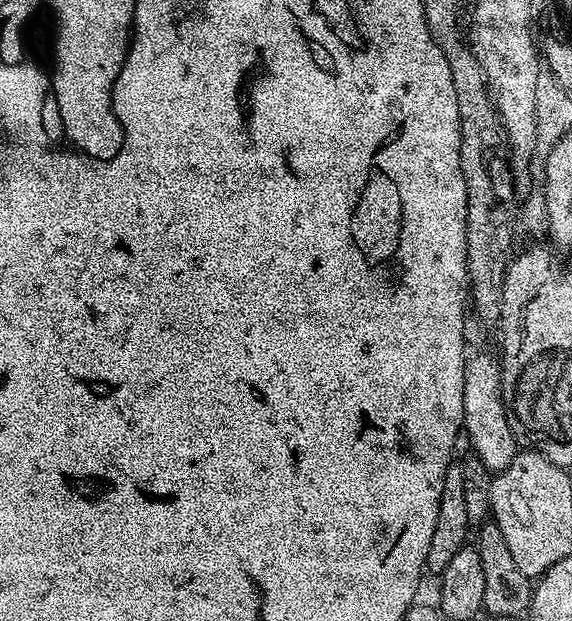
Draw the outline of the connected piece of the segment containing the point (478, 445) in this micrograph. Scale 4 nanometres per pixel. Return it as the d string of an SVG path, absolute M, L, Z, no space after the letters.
M489 352L473 353L464 363L464 387L462 388L462 408L464 409L463 433L468 434L471 453L482 460L489 472L505 470L516 458L518 443L510 424L506 420L506 408L502 396L500 379L500 358Z

